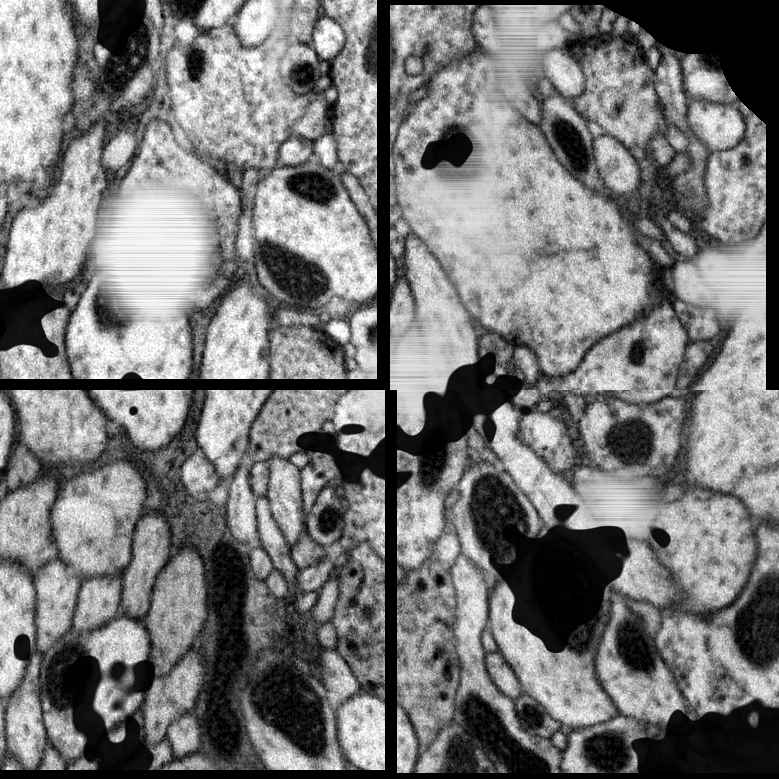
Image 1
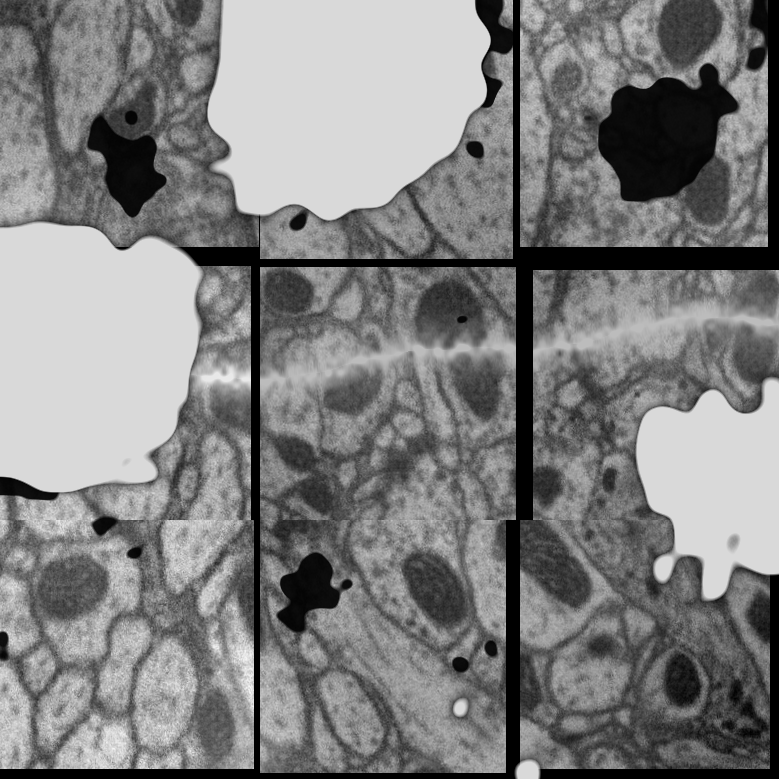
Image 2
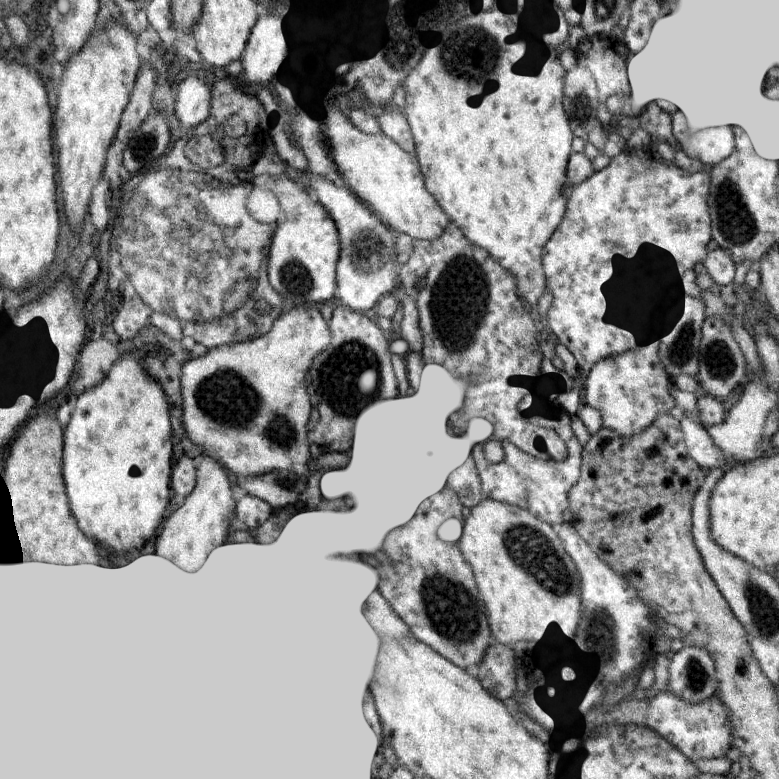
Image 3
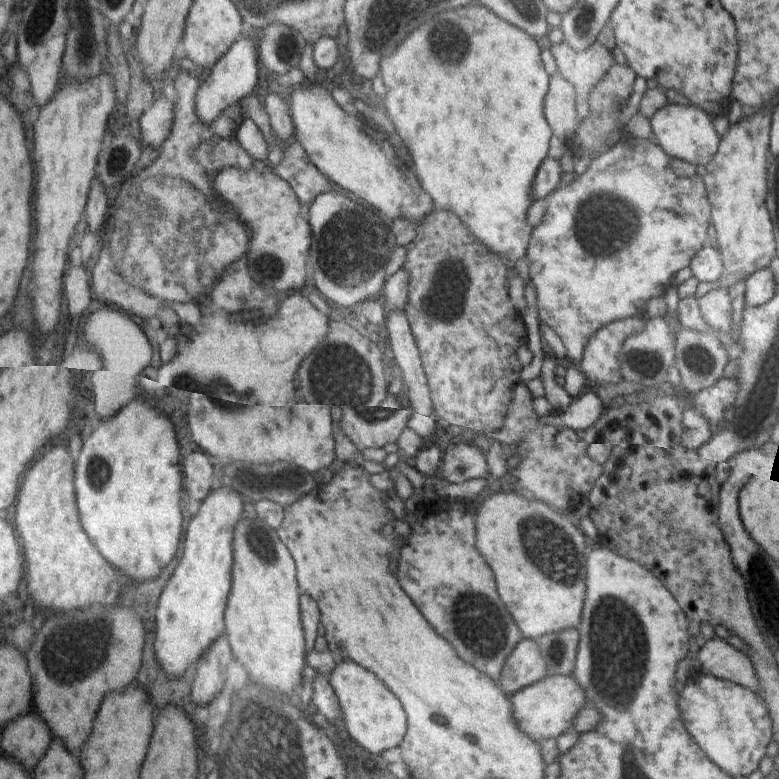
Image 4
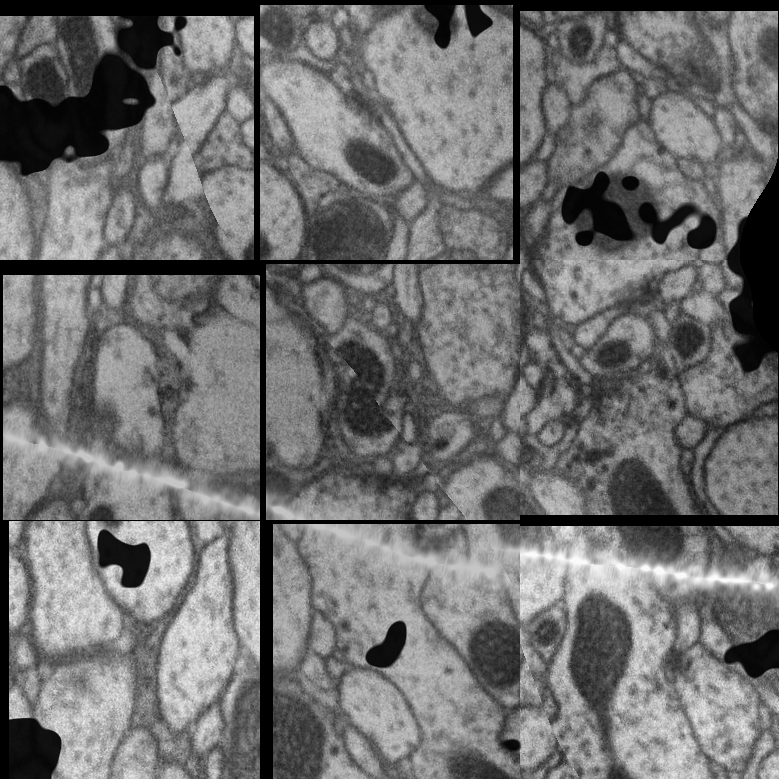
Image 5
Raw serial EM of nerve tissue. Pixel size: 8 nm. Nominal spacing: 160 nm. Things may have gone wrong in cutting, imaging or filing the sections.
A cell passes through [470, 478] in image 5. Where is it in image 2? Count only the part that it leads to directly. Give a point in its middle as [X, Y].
[534, 587]

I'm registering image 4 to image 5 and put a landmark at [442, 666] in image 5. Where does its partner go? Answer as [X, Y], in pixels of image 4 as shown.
[428, 648]

